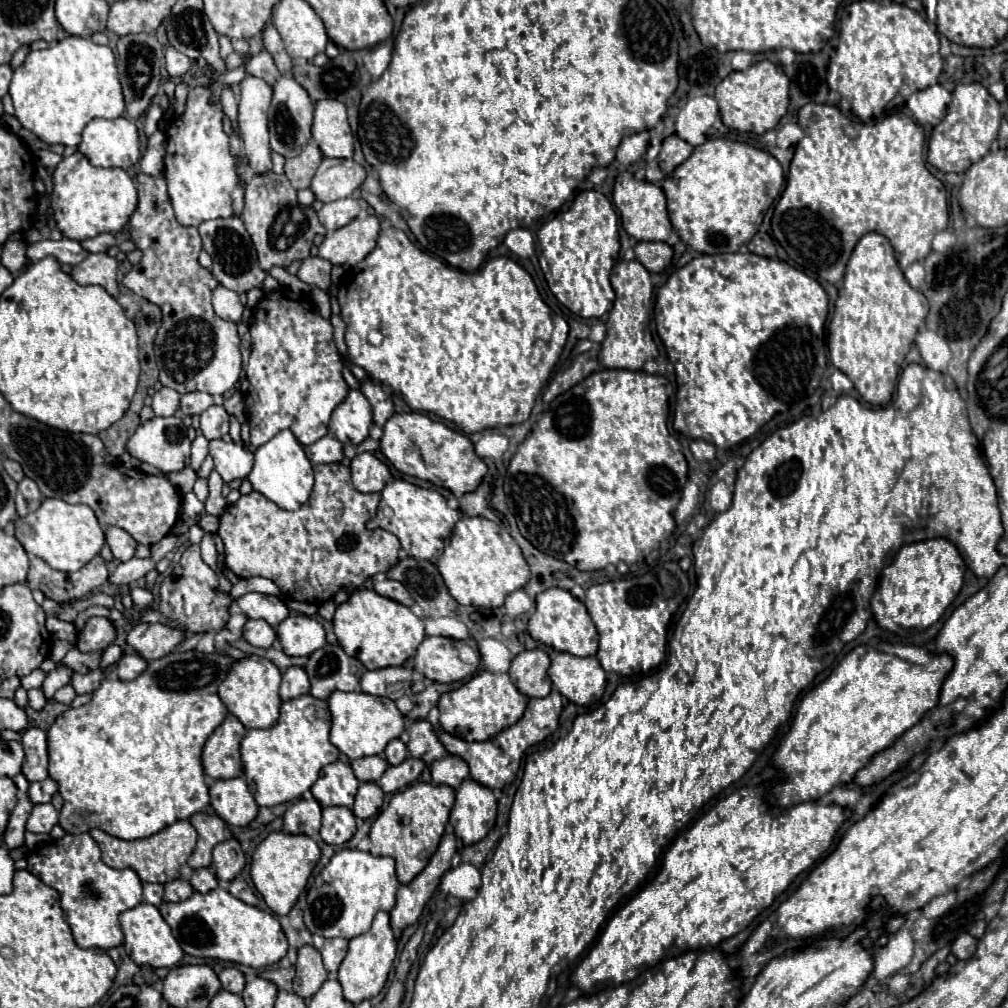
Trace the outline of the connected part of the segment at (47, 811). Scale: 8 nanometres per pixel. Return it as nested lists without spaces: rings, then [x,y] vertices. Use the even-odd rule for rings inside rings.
[[[44,803],[44,805],[34,805],[26,829],[30,833],[50,833],[56,823],[58,823],[58,811],[54,809],[52,803]]]

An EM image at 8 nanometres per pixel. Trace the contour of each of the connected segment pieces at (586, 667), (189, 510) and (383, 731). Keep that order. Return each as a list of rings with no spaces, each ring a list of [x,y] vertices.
[[[556,653],[548,675],[564,697],[576,705],[594,705],[602,699],[606,687],[606,673],[600,669],[596,657],[576,657],[570,653]]]
[[[186,493],[182,499],[182,513],[180,519],[182,521],[192,521],[198,513],[204,511],[204,503],[198,501],[198,497],[194,493]]]
[[[334,691],[328,697],[328,707],[332,713],[332,729],[330,729],[330,741],[352,761],[368,755],[380,755],[388,741],[400,737],[404,731],[404,717],[396,709],[394,701],[388,697],[374,697],[368,693],[344,693]]]

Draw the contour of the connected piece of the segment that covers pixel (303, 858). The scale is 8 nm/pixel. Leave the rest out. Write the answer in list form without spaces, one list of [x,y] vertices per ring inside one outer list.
[[[272,831],[252,853],[252,881],[266,905],[276,915],[286,915],[296,903],[298,895],[308,883],[312,869],[320,859],[320,847],[308,835],[292,835],[286,831]]]

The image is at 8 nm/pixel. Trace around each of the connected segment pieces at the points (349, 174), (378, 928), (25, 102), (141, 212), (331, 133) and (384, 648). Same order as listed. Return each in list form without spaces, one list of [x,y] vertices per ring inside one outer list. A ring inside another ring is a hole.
[[[322,159],[310,189],[322,203],[350,197],[366,179],[366,171],[354,159]]]
[[[378,911],[372,921],[370,933],[366,931],[366,933],[350,939],[348,953],[338,969],[338,981],[344,989],[344,999],[348,999],[352,1003],[360,1003],[364,999],[378,995],[388,979],[390,967],[396,957],[396,949],[398,949],[398,939],[390,927],[390,915],[386,911]]]
[[[70,35],[46,49],[30,51],[24,63],[14,69],[10,83],[10,97],[14,101],[14,113],[24,129],[34,133],[40,141],[52,145],[72,145],[80,143],[82,129],[96,117],[118,119],[124,113],[124,97],[116,71],[116,57],[108,45],[96,45],[90,37]]]
[[[138,173],[136,189],[138,189],[138,207],[130,217],[130,235],[136,247],[142,251],[142,259],[138,265],[132,267],[130,273],[124,275],[122,285],[162,309],[164,317],[154,341],[156,363],[160,369],[160,383],[170,389],[176,389],[178,393],[206,391],[210,395],[224,395],[240,379],[242,371],[240,337],[236,331],[236,323],[220,319],[212,309],[212,291],[216,289],[218,283],[212,277],[212,273],[198,263],[198,253],[202,251],[198,227],[184,227],[176,221],[164,177]]]
[[[320,99],[316,103],[312,137],[324,157],[352,157],[354,135],[348,125],[346,107],[340,101]]]
[[[354,589],[348,601],[336,607],[334,619],[334,633],[342,649],[364,663],[366,669],[382,669],[390,665],[404,665],[408,657],[412,657],[426,637],[424,621],[418,619],[408,607],[392,601],[388,597],[378,595],[374,589]]]

